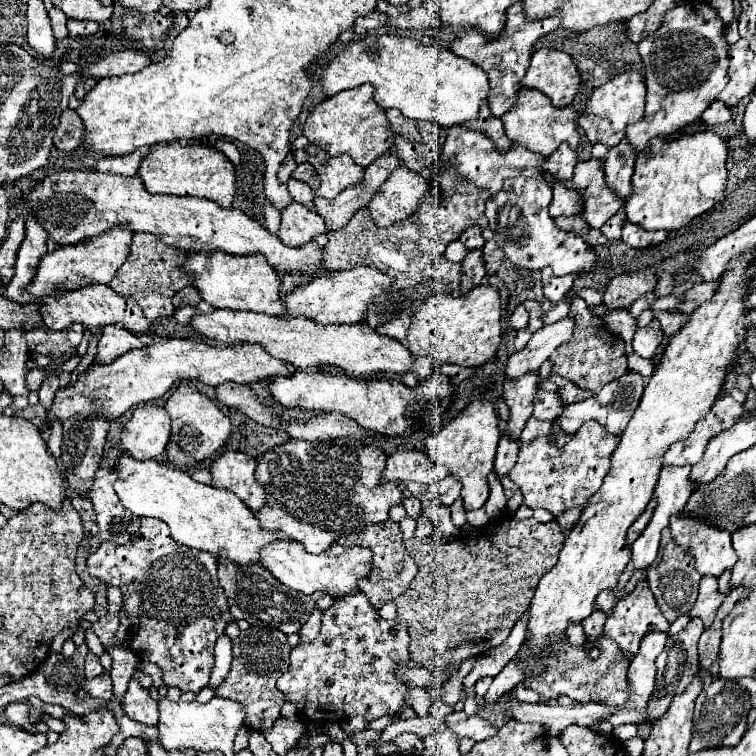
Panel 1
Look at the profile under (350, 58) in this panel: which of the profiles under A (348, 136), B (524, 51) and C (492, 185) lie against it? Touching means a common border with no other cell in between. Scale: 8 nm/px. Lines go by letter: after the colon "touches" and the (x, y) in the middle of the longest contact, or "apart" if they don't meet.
A: touches (358, 86)
B: touches (476, 65)
C: touches (455, 125)

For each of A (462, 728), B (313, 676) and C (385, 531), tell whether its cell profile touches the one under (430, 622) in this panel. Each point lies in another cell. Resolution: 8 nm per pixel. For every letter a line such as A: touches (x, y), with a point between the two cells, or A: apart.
A: apart
B: touches (407, 634)
C: touches (407, 551)

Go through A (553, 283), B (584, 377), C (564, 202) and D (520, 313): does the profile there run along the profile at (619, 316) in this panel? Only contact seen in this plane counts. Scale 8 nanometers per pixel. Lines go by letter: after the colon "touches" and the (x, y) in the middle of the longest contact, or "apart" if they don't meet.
A: apart
B: touches (615, 334)
C: apart
D: apart

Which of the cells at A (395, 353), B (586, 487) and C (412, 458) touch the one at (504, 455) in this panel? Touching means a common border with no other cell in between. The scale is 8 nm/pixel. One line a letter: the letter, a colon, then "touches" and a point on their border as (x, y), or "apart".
A: apart
B: touches (516, 460)
C: apart

